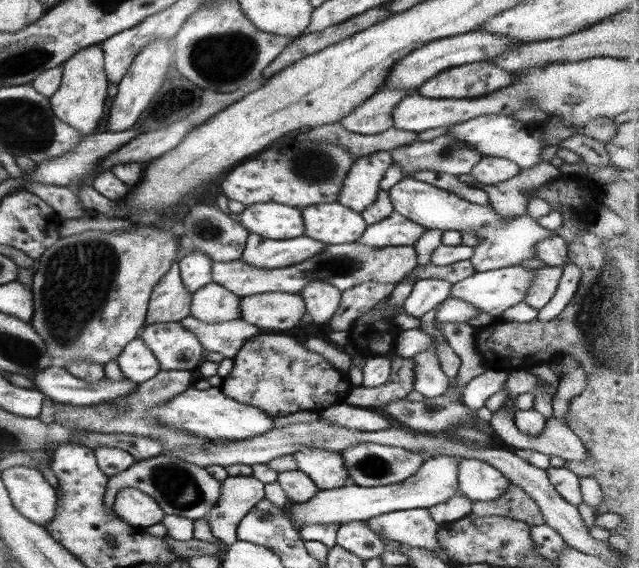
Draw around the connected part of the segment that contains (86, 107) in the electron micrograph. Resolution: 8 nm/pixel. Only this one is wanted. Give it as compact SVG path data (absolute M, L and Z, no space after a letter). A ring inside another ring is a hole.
M97 44L80 49L62 64L62 81L50 103L57 118L79 130L83 135L91 135L99 126L105 110L107 98L107 75L104 69L104 52Z

